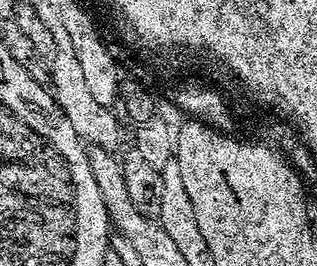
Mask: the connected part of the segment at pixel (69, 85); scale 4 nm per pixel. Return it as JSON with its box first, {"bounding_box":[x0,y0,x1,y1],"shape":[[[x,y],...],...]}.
{"bounding_box":[49,24,120,151],"shape":[[[52,24],[51,34],[53,35],[53,71],[49,78],[49,89],[53,94],[54,104],[55,101],[59,104],[64,119],[71,124],[72,131],[81,140],[95,145],[91,147],[99,151],[115,151],[119,145],[120,118],[118,116],[115,118],[108,106],[97,103],[87,90],[81,67],[77,64],[77,55],[73,55],[73,43],[69,43],[69,35],[66,34],[65,27]]]}

